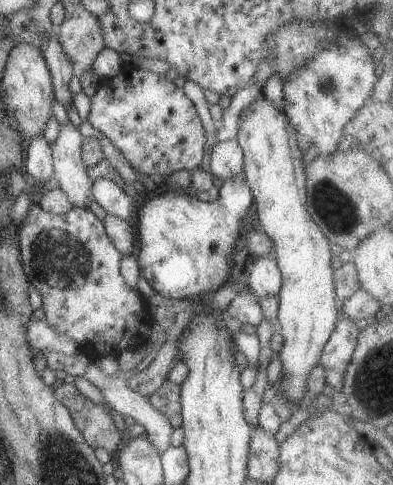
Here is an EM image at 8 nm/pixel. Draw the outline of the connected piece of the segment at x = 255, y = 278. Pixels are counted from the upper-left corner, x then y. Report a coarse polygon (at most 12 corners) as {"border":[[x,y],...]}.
{"border":[[272,255],[253,257],[246,285],[255,297],[279,293]]}

